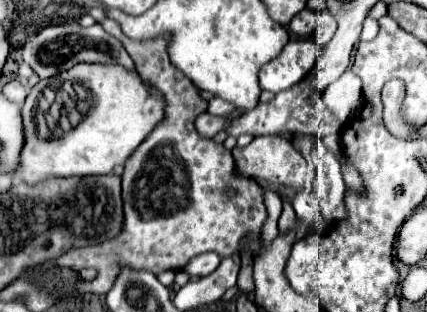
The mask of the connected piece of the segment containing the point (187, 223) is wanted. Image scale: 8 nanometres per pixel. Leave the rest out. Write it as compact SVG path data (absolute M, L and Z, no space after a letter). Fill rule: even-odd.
M104 19L104 21L100 21L100 25L106 33L124 41L124 47L130 53L130 57L134 59L136 71L142 77L142 81L164 93L166 117L150 133L150 137L130 155L130 159L124 165L124 173L122 173L124 225L122 225L120 235L116 235L112 241L104 241L100 245L84 245L84 247L68 249L60 257L56 257L54 263L58 267L70 267L72 271L80 271L84 267L96 269L98 275L90 283L88 293L102 295L112 287L112 283L118 275L116 271L120 269L122 261L124 261L124 265L132 265L132 269L146 269L146 271L152 271L154 275L158 275L166 269L178 271L192 257L196 257L204 251L216 251L220 257L228 257L228 255L236 253L238 251L236 249L236 237L238 237L238 243L240 243L240 237L248 235L248 233L254 235L254 241L250 243L250 253L256 253L260 227L268 217L268 211L266 211L266 205L264 205L264 189L250 177L234 177L232 153L224 145L218 145L210 139L202 139L198 135L198 131L194 127L194 119L196 119L196 115L206 111L206 101L198 95L198 89L192 85L192 81L188 81L188 77L184 77L176 67L172 67L168 51L166 51L166 43L162 39L160 41L158 39L134 41L134 39L126 37L120 31L120 25L112 19ZM226 187L234 187L238 193L234 197L226 197L224 195Z

